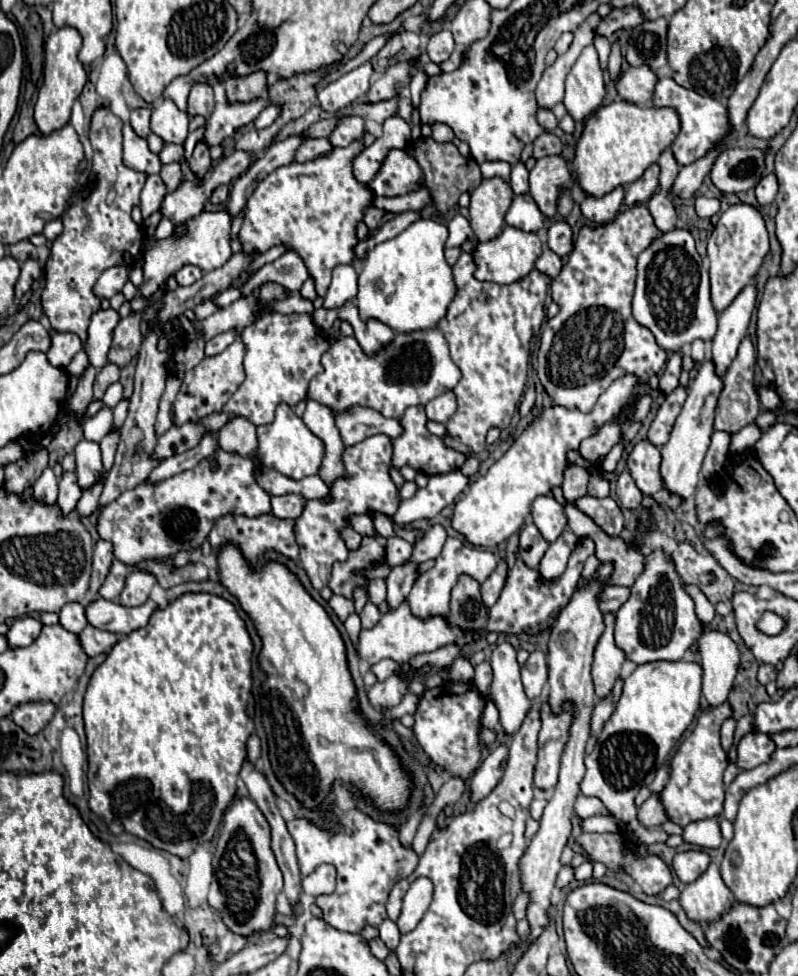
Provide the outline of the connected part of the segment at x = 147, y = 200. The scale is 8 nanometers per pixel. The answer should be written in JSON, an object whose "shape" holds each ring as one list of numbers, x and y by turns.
{"shape":[[159,174,155,176,147,176,147,182,141,190,141,212,143,212,143,220,147,220,153,212,157,212,161,208,161,202,165,198,165,184,161,180]]}

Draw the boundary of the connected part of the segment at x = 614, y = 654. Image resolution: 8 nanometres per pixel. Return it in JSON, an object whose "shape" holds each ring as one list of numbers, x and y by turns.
{"shape":[[605,612,603,622,605,630,595,646,595,660,593,660,593,684,595,694,599,698,605,698,611,692,625,662,625,652,621,652,621,648,617,648,613,640,613,626,615,626,613,612]]}

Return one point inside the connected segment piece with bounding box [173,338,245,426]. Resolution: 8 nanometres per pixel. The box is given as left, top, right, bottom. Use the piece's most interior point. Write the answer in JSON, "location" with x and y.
{"location":[205,389]}

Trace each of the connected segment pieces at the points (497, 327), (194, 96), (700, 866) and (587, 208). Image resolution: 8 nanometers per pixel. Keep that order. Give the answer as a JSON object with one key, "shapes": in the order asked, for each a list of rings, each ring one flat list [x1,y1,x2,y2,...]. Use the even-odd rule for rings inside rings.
{"shapes":[[[463,252,453,266,457,282,457,296,449,306,447,316,439,322,439,330,445,334,451,360,461,368,463,378,453,388,457,396,457,412,447,422,451,438,461,440,471,452,485,448,485,434,491,426,507,428,511,416,523,396,527,370,529,370,529,344,535,332,539,332,545,318,545,298,551,286,551,278,539,270,533,270,523,280,499,286,493,282,481,282,473,276,473,256]],[[195,84,189,94,189,104,187,104,187,114,191,116,205,116,209,118,215,108,213,100,213,88,209,84]],[[687,850,687,852,679,852,673,858,673,870,679,876,679,880,683,884,689,884,693,880,697,880,709,866,711,858,707,852,703,850]],[[617,186,615,190,611,190,609,194,605,194,601,198,587,196,581,202,581,212,587,220,597,222,597,224,605,224,617,216,617,212,623,204,623,196,625,196,625,192,621,186]]]}

